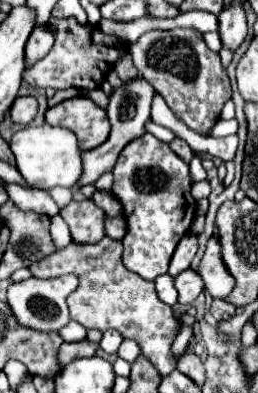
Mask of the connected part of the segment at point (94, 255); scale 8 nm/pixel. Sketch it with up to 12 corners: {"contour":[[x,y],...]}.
{"contour":[[103,237],[33,263],[77,275],[71,319],[115,329],[169,375],[181,331],[173,309]]}

